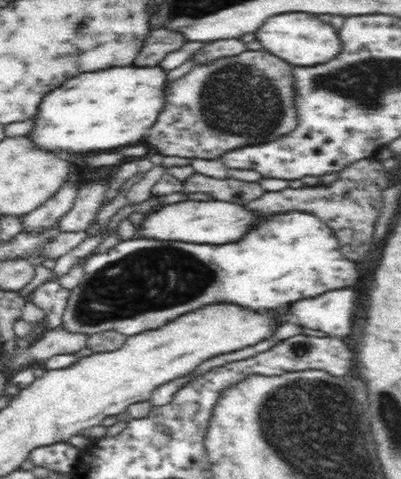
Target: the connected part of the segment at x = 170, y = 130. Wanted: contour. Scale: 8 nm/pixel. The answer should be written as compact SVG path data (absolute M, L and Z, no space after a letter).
M245 50L216 62L193 66L182 78L170 85L164 109L157 114L152 132L162 138L148 138L148 145L158 148L159 154L180 158L219 158L219 156L244 144L272 142L273 138L289 133L296 126L293 107L292 67L289 62L262 50Z

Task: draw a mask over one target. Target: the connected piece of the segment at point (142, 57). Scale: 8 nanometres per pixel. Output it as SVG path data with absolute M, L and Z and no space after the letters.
M164 29L150 30L138 58L132 61L133 66L156 66L171 50L179 49L185 42L182 35Z

